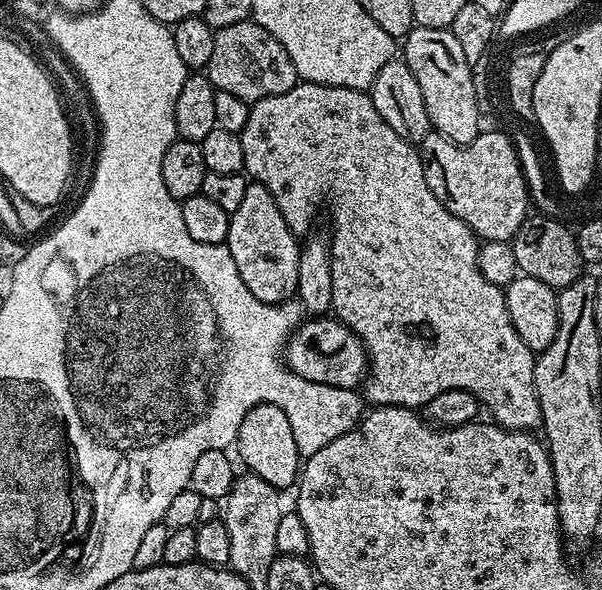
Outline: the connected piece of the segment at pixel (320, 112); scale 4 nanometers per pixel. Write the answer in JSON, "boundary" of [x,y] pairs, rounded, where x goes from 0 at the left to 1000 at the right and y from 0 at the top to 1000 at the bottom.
{"boundary":[[[500,137],[500,139],[498,139],[498,141],[497,141],[497,142],[493,142],[493,144],[492,144],[492,146],[490,146],[490,147],[488,147],[488,149],[482,149],[482,156],[475,156],[475,158],[473,158],[473,159],[470,159],[470,161],[468,161],[468,163],[442,163],[442,164],[440,164],[440,166],[437,166],[437,168],[435,168],[435,169],[429,169],[429,171],[427,171],[427,173],[420,173],[420,175],[417,175],[417,178],[414,178],[414,183],[412,183],[412,195],[410,195],[410,197],[409,197],[409,210],[407,210],[407,212],[405,212],[405,214],[404,214],[404,215],[402,215],[402,219],[400,219],[400,220],[399,220],[399,224],[397,224],[397,231],[399,231],[399,236],[400,236],[400,237],[402,237],[402,271],[404,271],[404,273],[405,273],[405,285],[404,285],[404,293],[405,293],[405,295],[407,295],[407,297],[410,297],[410,300],[412,300],[412,302],[414,302],[414,303],[417,303],[417,307],[420,307],[420,308],[432,308],[432,310],[435,310],[435,312],[437,312],[437,315],[439,315],[439,317],[440,317],[440,319],[442,319],[442,325],[449,325],[449,332],[455,332],[455,346],[462,346],[462,353],[465,353],[465,354],[467,354],[467,356],[468,356],[468,366],[470,366],[470,368],[472,368],[472,371],[473,371],[473,373],[475,373],[475,380],[477,380],[477,381],[478,381],[478,385],[480,385],[480,386],[483,386],[483,388],[485,388],[485,395],[487,395],[487,397],[490,397],[490,398],[493,398],[493,400],[505,400],[505,398],[510,398],[510,397],[512,397],[512,395],[513,395],[513,392],[512,392],[512,393],[510,393],[510,390],[512,390],[512,388],[515,388],[515,386],[517,386],[517,383],[518,383],[518,375],[522,375],[522,373],[523,373],[523,369],[525,369],[525,354],[528,354],[528,353],[530,353],[530,349],[532,349],[532,347],[535,347],[535,346],[537,346],[537,342],[538,342],[538,341],[542,341],[542,339],[543,339],[543,336],[545,336],[545,356],[547,356],[547,359],[548,359],[548,361],[551,361],[551,410],[550,410],[550,408],[548,408],[548,415],[547,415],[547,417],[545,417],[545,431],[547,431],[547,432],[548,432],[548,434],[550,434],[550,437],[551,437],[551,439],[550,439],[550,441],[548,441],[548,468],[550,468],[550,469],[551,469],[551,522],[550,522],[550,531],[551,531],[551,532],[553,532],[553,534],[556,534],[556,537],[558,537],[558,539],[560,539],[560,541],[563,541],[563,544],[566,544],[566,546],[570,546],[570,547],[571,547],[571,551],[575,551],[575,553],[578,553],[578,554],[580,554],[580,558],[583,558],[583,559],[585,559],[585,561],[586,561],[586,563],[588,563],[588,564],[590,564],[590,566],[593,566],[593,569],[595,569],[595,571],[596,571],[596,573],[600,573],[600,575],[601,575],[601,576],[603,576],[603,580],[605,580],[605,595],[606,595],[606,597],[608,597],[608,598],[610,598],[610,600],[611,600],[611,617],[613,617],[613,622],[615,622],[615,632],[613,632],[613,634],[611,634],[611,636],[610,636],[610,641],[608,641],[608,646],[606,646],[606,647],[605,647],[605,649],[603,649],[603,654],[601,654],[601,668],[603,668],[603,673],[605,673],[605,675],[606,675],[606,676],[610,676],[610,673],[611,673],[611,675],[613,675],[613,678],[615,678],[615,680],[618,680],[618,683],[616,683],[616,686],[618,686],[618,688],[620,688],[620,690],[626,690],[626,688],[674,688],[674,690],[679,690],[679,692],[701,692],[701,690],[704,690],[704,686],[708,686],[708,683],[709,683],[709,681],[713,681],[713,680],[714,680],[714,678],[721,678],[721,671],[728,671],[728,669],[729,669],[729,668],[733,668],[733,666],[734,666],[734,664],[748,664],[748,663],[749,663],[749,661],[772,661],[772,663],[774,663],[774,664],[781,664],[781,666],[782,666],[782,668],[784,668],[784,669],[786,669],[786,671],[789,671],[789,673],[791,673],[791,675],[792,675],[792,676],[794,676],[794,678],[796,678],[796,681],[797,681],[797,686],[799,686],[799,690],[802,690],[802,693],[804,693],[804,695],[806,695],[806,697],[809,697],[809,695],[812,695],[812,698],[814,698],[814,700],[817,700],[817,703],[814,703],[814,708],[816,708],[816,714],[817,714],[817,715],[819,715],[819,717],[822,717],[822,720],[827,720],[827,722],[837,722],[837,724],[839,724],[839,725],[842,725],[842,729],[869,729],[869,731],[872,731],[872,732],[890,732],[890,731],[895,731],[895,729],[897,729],[897,727],[899,727],[899,722],[900,722],[900,692],[899,692],[899,690],[897,690],[897,680],[895,680],[895,678],[894,678],[894,664],[892,664],[892,663],[890,663],[890,607],[889,607],[889,605],[887,605],[887,595],[884,595],[884,593],[882,593],[882,592],[880,592],[880,590],[874,590],[874,583],[867,583],[867,569],[860,569],[860,563],[854,563],[854,549],[852,549],[852,547],[850,547],[850,544],[849,544],[849,542],[847,542],[847,529],[846,529],[846,527],[844,527],[844,524],[842,524],[842,522],[841,522],[841,508],[839,508],[839,507],[837,507],[837,492],[836,492],[836,490],[832,490],[832,486],[827,486],[827,485],[822,485],[822,483],[821,483],[821,481],[814,481],[814,475],[807,475],[807,468],[801,468],[801,461],[799,461],[799,459],[797,459],[797,456],[796,456],[796,454],[794,454],[794,427],[796,427],[796,425],[797,425],[797,410],[796,410],[796,408],[794,408],[794,405],[792,405],[792,400],[791,400],[791,395],[787,395],[787,393],[786,393],[786,392],[784,392],[784,388],[782,388],[782,386],[779,386],[779,383],[776,383],[776,381],[774,381],[774,378],[772,378],[772,376],[769,376],[769,375],[767,375],[767,373],[761,373],[761,366],[754,366],[754,364],[752,364],[752,363],[751,363],[751,361],[749,361],[749,359],[748,359],[748,358],[744,358],[744,356],[743,356],[743,354],[741,354],[741,353],[739,353],[739,349],[738,349],[738,347],[736,347],[736,346],[734,346],[734,344],[731,344],[731,341],[729,341],[729,339],[728,339],[728,332],[721,332],[721,325],[714,325],[714,319],[713,319],[713,317],[711,317],[711,314],[709,314],[709,312],[708,312],[708,298],[706,298],[706,297],[704,297],[704,280],[703,280],[703,278],[701,278],[701,271],[699,271],[699,269],[698,269],[698,256],[696,256],[696,253],[693,253],[693,249],[691,249],[691,247],[689,247],[689,246],[686,246],[686,242],[683,242],[683,241],[676,241],[676,239],[674,239],[674,237],[668,237],[668,231],[661,231],[661,224],[654,224],[654,217],[648,217],[648,210],[641,210],[641,203],[635,203],[635,197],[628,197],[628,190],[626,190],[626,186],[625,186],[625,185],[621,185],[621,176],[620,176],[620,175],[618,175],[618,169],[616,169],[616,164],[613,164],[613,161],[611,161],[611,159],[610,159],[610,158],[606,158],[606,154],[601,154],[601,153],[583,153],[583,151],[581,151],[581,149],[568,149],[568,147],[566,147],[566,146],[537,146],[537,144],[535,144],[535,142],[522,142],[522,141],[520,141],[520,139],[508,139],[508,137]]]}

